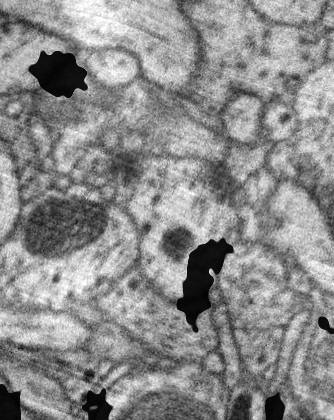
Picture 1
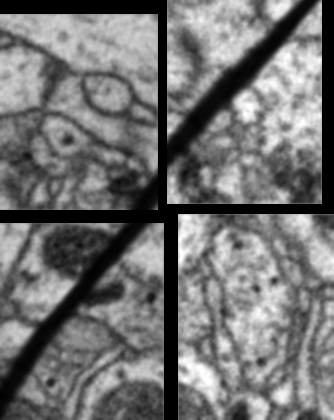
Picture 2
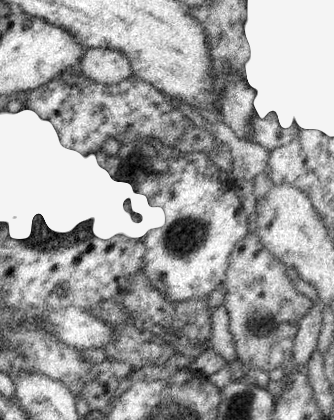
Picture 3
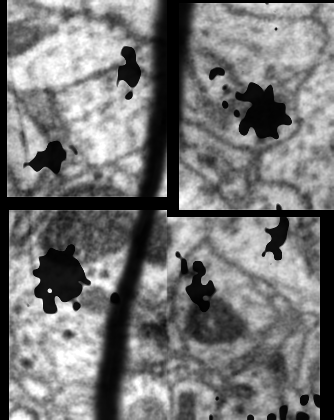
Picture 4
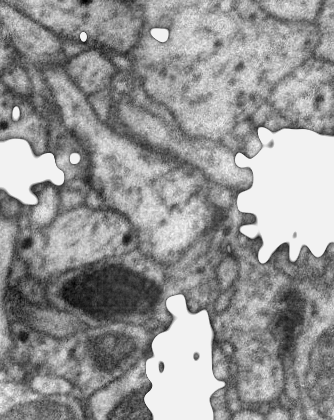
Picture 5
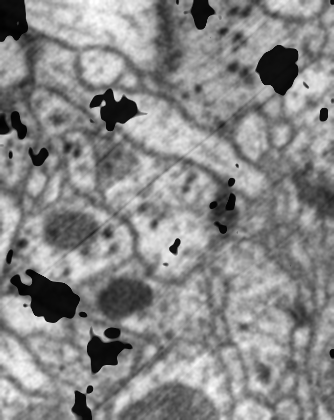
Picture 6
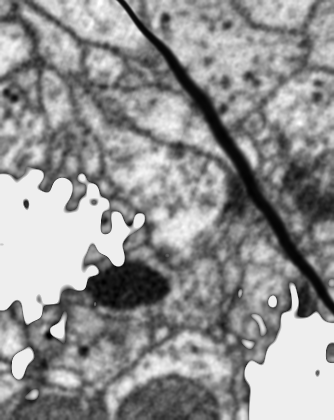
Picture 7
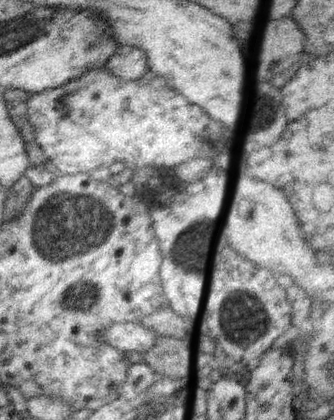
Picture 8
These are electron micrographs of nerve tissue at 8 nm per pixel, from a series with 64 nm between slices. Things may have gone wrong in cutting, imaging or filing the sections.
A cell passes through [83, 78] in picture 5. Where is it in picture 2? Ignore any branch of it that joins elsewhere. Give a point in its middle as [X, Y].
[112, 96]

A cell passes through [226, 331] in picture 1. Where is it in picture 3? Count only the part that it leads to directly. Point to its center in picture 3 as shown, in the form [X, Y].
[222, 339]

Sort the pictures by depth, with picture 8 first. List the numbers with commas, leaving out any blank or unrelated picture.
8, 4, 3, 1, 2, 6, 7, 5

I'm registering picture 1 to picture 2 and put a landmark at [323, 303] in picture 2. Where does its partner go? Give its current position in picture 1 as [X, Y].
[322, 304]

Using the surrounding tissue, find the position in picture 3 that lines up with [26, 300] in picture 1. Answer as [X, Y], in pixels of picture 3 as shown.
[24, 291]

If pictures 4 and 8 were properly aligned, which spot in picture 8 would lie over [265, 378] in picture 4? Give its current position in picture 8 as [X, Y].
[277, 370]

